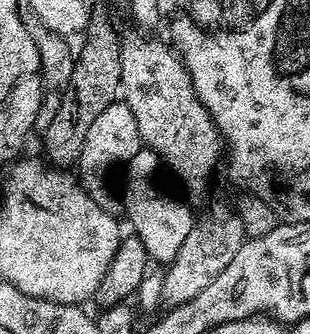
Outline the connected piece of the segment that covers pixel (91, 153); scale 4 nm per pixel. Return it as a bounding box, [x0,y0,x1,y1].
[77,103,141,210]

